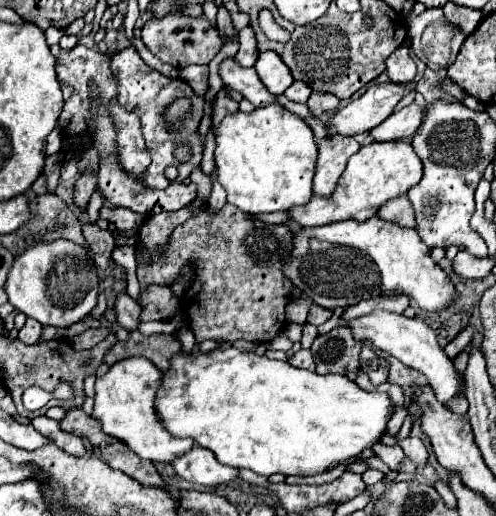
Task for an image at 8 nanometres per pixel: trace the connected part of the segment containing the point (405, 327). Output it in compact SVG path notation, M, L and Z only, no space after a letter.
M374 312L362 318L356 318L354 322L350 322L348 326L356 338L356 342L370 342L374 348L398 358L400 362L404 362L406 366L422 372L430 386L434 388L436 398L446 404L448 400L452 400L454 396L458 396L462 382L462 376L456 372L452 360L446 356L446 352L440 348L436 334L432 332L432 328L418 318L406 318L404 314L394 314L394 312Z

